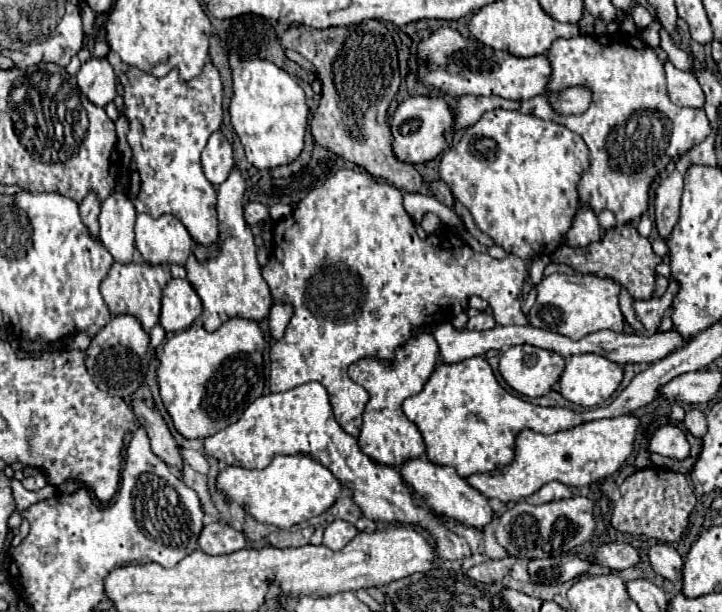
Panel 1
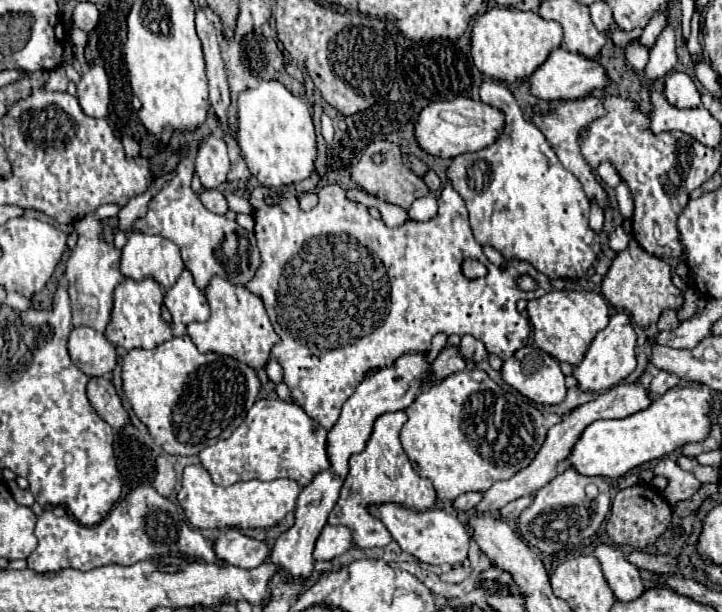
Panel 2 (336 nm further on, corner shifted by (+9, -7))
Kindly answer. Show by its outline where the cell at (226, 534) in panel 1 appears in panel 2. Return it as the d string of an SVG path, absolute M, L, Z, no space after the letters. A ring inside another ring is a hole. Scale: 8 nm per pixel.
M236 528L220 532L220 536L214 540L214 552L220 560L238 568L256 568L268 558L266 542L248 538Z

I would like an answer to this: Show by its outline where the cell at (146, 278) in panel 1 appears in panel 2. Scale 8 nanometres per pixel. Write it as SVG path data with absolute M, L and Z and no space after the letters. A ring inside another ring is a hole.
M126 278L122 284L116 286L114 290L114 306L112 306L112 318L106 326L106 338L126 350L132 348L152 348L158 346L160 342L166 342L172 338L170 324L166 324L160 316L162 308L162 298L164 290L154 278L144 278L140 282Z

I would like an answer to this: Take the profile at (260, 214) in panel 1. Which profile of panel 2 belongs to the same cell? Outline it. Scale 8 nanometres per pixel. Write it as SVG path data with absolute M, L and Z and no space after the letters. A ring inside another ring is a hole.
M204 190L200 194L200 200L210 212L216 212L216 214L226 214L228 212L228 202L226 202L226 198L220 190Z

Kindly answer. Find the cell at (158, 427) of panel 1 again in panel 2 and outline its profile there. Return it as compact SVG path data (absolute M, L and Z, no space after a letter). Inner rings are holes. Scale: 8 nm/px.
M90 378L88 398L94 410L100 414L100 418L106 420L114 430L122 430L128 426L130 422L128 412L122 406L122 400L118 392L114 390L110 378Z

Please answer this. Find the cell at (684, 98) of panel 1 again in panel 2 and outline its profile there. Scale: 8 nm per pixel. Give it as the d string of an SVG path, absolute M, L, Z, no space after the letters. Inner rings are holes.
M670 72L666 76L664 96L676 108L698 108L700 106L700 92L696 90L692 78L682 72Z

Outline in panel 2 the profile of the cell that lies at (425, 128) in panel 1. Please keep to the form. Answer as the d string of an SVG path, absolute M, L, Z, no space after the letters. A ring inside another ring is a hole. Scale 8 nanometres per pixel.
M458 96L450 102L432 102L426 108L422 108L414 124L414 138L418 146L432 156L456 158L464 152L476 152L484 146L490 146L500 136L502 128L504 114L500 114L500 110L484 102L474 102L466 96Z

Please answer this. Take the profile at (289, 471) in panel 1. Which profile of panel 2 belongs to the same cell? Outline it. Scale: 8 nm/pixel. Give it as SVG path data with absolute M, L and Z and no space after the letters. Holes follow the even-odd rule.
M188 466L182 474L178 502L196 528L270 528L296 510L300 486L294 480L250 480L232 486L216 486L202 466Z

